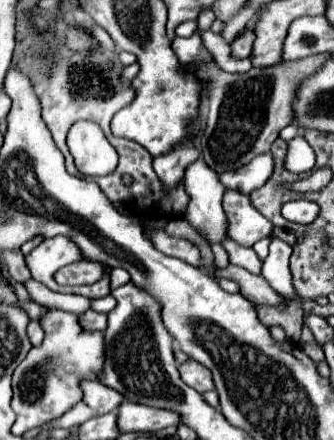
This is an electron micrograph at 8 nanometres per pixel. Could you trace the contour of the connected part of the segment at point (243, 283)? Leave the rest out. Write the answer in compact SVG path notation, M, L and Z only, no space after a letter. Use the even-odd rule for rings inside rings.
M227 265L225 269L221 267L213 267L213 275L215 279L231 279L235 283L239 283L239 293L249 299L255 307L263 305L263 307L279 307L285 303L285 299L265 281L265 277L261 275L253 275L249 271L245 271L243 267L237 265Z

